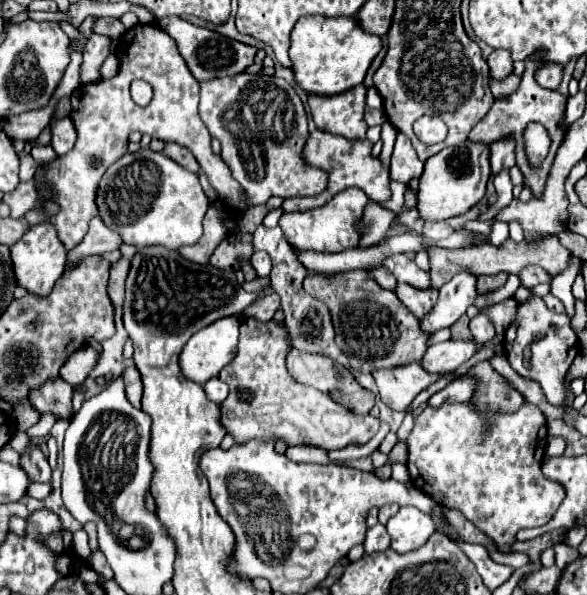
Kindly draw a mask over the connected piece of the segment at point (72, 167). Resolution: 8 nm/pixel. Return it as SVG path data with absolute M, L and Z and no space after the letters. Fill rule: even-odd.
M136 24L120 36L116 56L120 60L120 70L114 78L78 86L72 92L70 118L78 132L76 146L66 156L60 156L50 166L40 166L36 172L42 182L54 186L54 202L60 204L60 214L56 218L48 218L42 216L42 212L36 208L24 216L26 222L38 224L42 220L50 220L56 226L66 250L78 246L88 232L88 220L96 216L94 194L98 190L98 180L110 164L114 164L122 154L126 154L128 134L132 130L150 134L152 138L164 142L178 142L186 146L198 160L200 170L206 174L210 186L218 192L220 202L224 202L224 206L232 212L242 212L248 198L244 198L240 184L232 178L228 164L222 160L222 156L214 154L210 148L210 134L198 116L200 84L196 82L196 78L192 78L192 72L188 70L184 58L180 58L176 42L172 42L172 38L168 38L168 34L164 34L164 30L160 30L160 26L156 24ZM136 78L146 80L154 90L152 102L144 108L134 104L134 100L130 98L130 84Z

